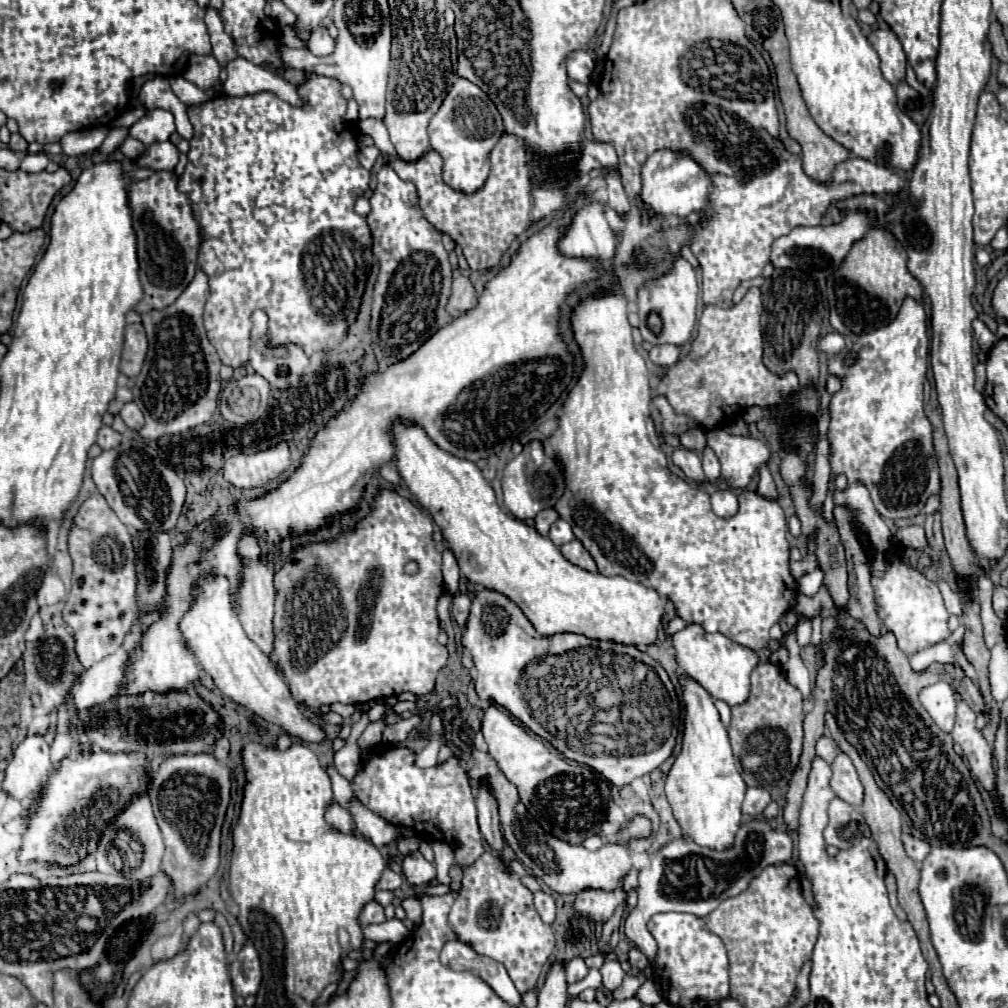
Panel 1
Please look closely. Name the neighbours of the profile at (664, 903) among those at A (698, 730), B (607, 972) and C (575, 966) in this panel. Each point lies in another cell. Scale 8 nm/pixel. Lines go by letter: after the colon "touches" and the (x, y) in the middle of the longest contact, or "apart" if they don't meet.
A: touches (714, 848)
B: touches (621, 984)
C: apart

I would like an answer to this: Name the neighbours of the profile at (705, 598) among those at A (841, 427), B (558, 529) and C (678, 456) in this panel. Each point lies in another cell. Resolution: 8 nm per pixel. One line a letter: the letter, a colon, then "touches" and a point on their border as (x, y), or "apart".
A: apart
B: touches (569, 525)
C: touches (690, 480)

